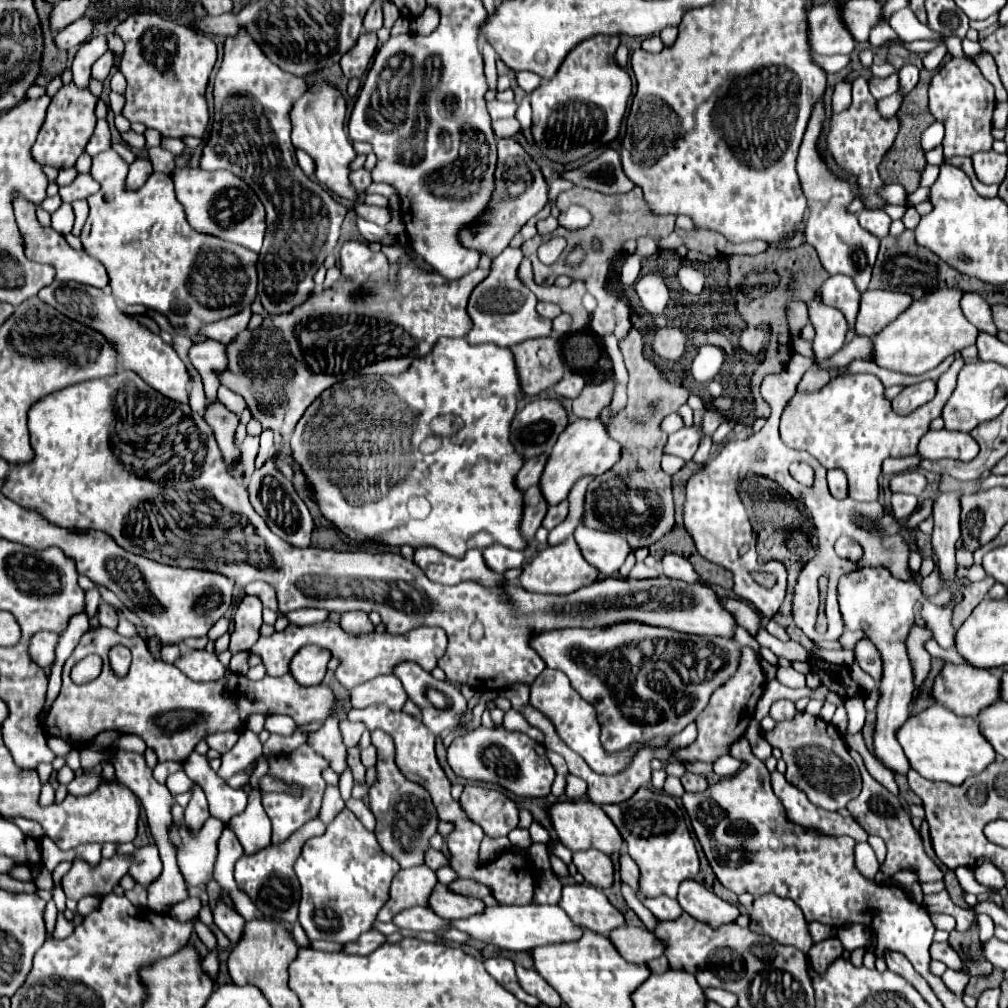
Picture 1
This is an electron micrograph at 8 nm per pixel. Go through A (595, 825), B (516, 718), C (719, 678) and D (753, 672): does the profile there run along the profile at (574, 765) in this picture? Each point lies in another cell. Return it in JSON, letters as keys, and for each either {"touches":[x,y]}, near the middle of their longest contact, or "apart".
{"A":{"touches":[594,802]},"B":{"touches":[529,723]},"C":{"touches":[682,729]},"D":{"touches":[688,744]}}

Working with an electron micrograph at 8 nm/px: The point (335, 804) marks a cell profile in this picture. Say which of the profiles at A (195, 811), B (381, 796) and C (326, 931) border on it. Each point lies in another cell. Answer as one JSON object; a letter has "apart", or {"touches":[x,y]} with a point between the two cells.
{"A":"apart","B":"apart","C":{"touches":[336,816]}}

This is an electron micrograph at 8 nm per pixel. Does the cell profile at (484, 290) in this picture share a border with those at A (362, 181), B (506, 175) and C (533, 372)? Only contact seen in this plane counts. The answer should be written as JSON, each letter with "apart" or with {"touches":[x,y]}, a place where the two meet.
{"A":"apart","B":{"touches":[499,253]},"C":{"touches":[530,338]}}

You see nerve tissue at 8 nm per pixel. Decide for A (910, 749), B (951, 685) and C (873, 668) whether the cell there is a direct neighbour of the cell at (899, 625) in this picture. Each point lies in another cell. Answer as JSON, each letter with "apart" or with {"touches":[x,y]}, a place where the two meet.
{"A":{"touches":[900,744]},"B":"apart","C":{"touches":[878,655]}}

